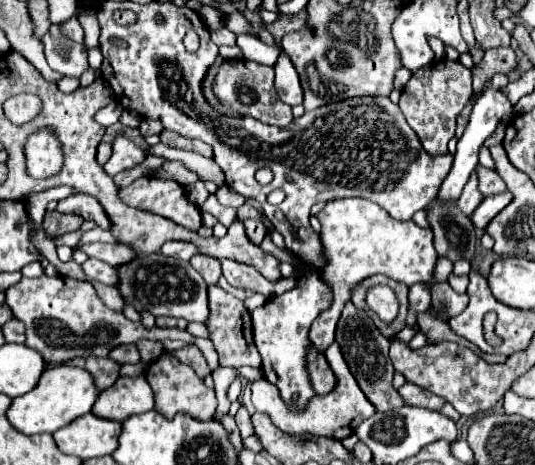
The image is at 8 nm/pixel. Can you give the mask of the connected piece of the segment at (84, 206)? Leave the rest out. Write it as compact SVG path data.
M77 193L77 195L69 197L69 199L63 199L63 201L59 201L57 211L61 211L61 213L75 213L75 215L81 215L83 219L87 219L87 221L95 221L105 231L111 229L111 221L105 215L105 209L91 195Z

